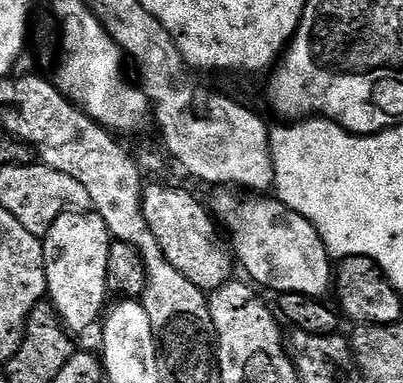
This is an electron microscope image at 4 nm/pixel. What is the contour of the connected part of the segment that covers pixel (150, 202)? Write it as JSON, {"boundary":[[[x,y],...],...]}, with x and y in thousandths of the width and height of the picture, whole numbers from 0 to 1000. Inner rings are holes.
{"boundary":[[[367,478],[355,493],[360,574],[370,601],[380,601],[409,674],[439,705],[449,705],[449,715],[459,715],[479,747],[521,768],[576,728],[578,668],[566,650],[566,661],[553,650],[533,608],[536,577],[516,546],[514,554],[454,491],[412,491],[404,480]]]}

